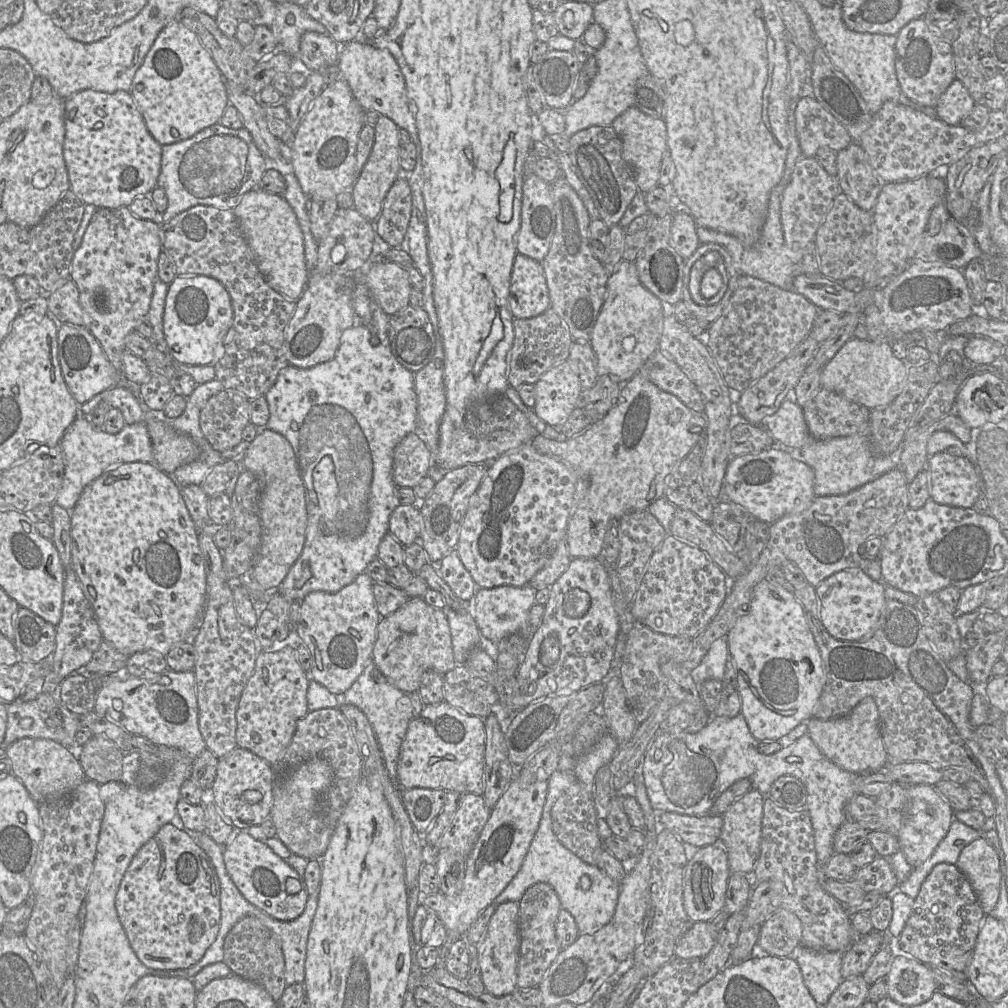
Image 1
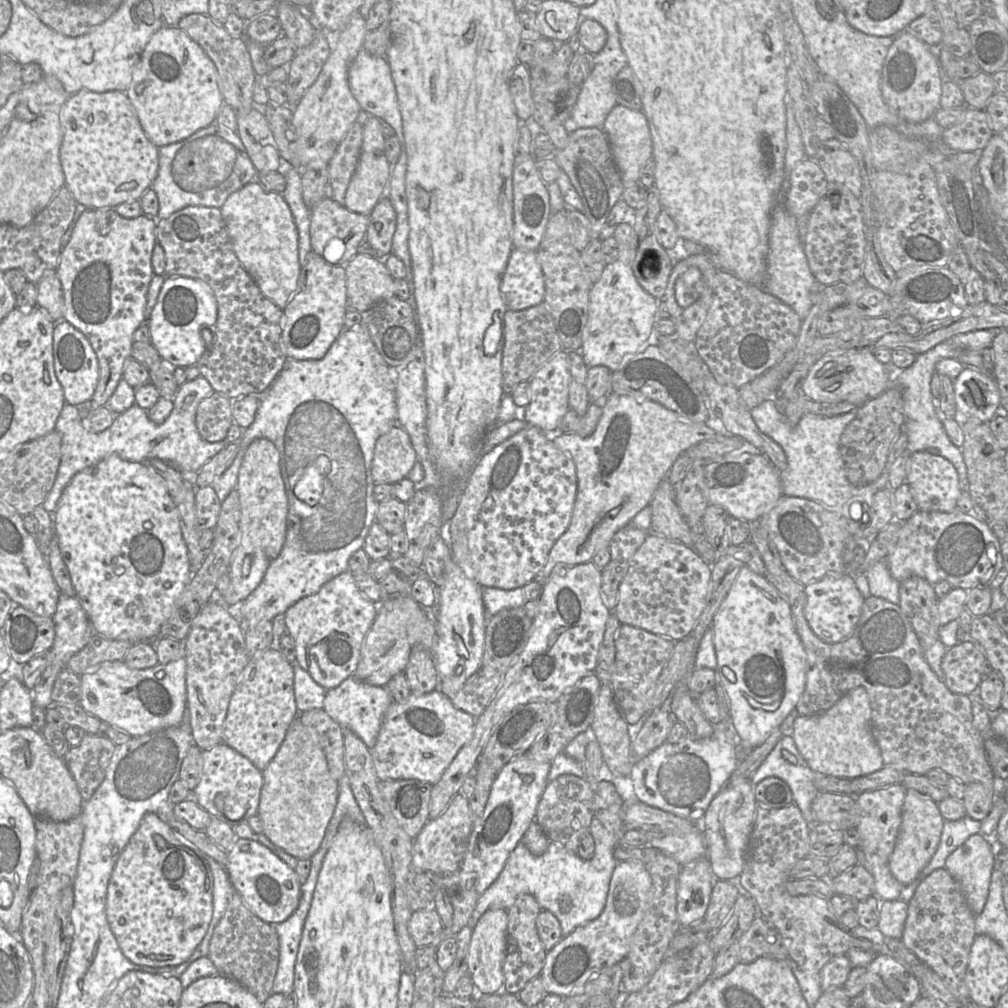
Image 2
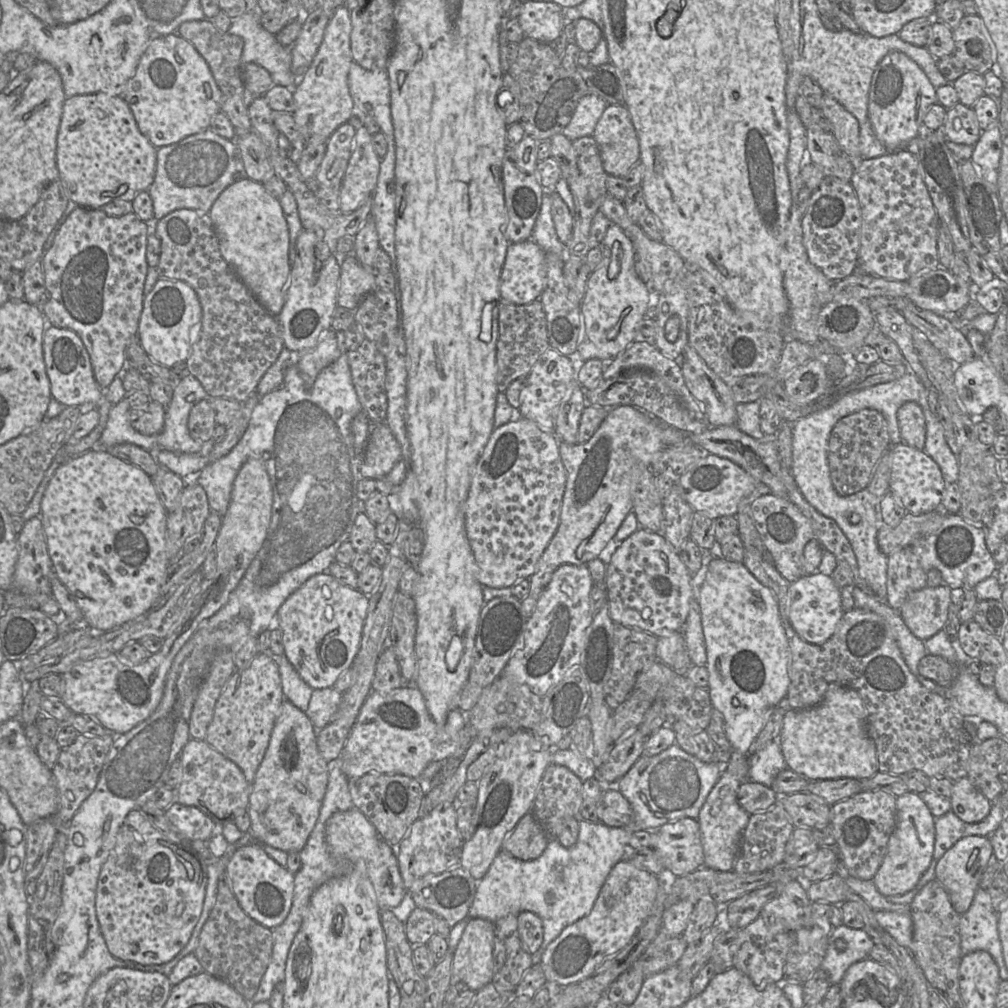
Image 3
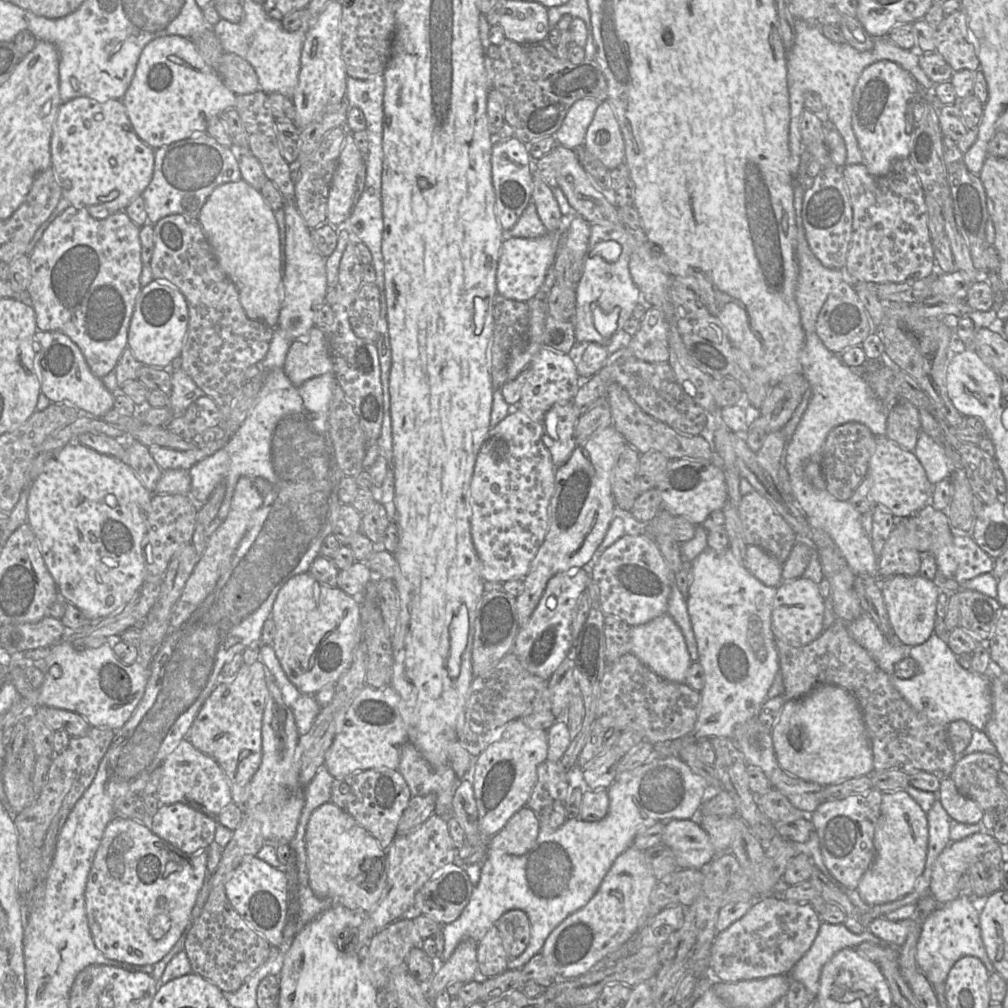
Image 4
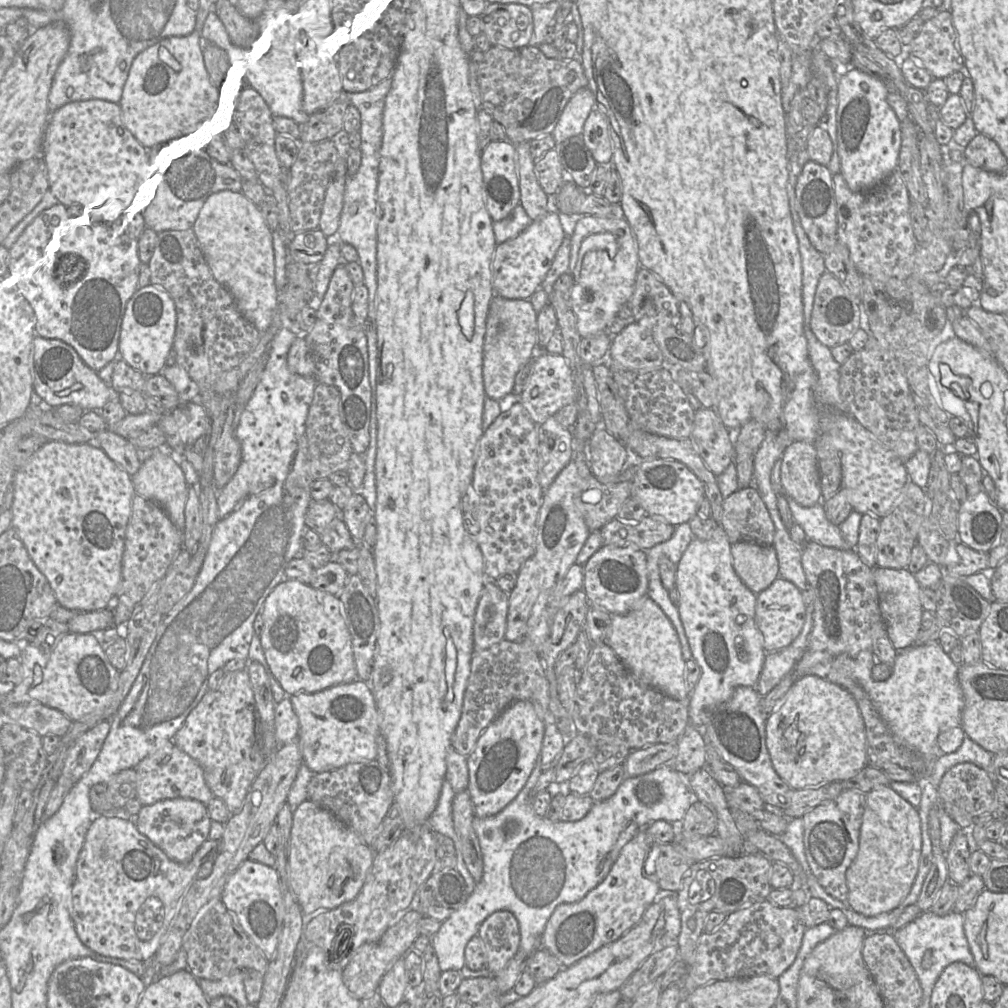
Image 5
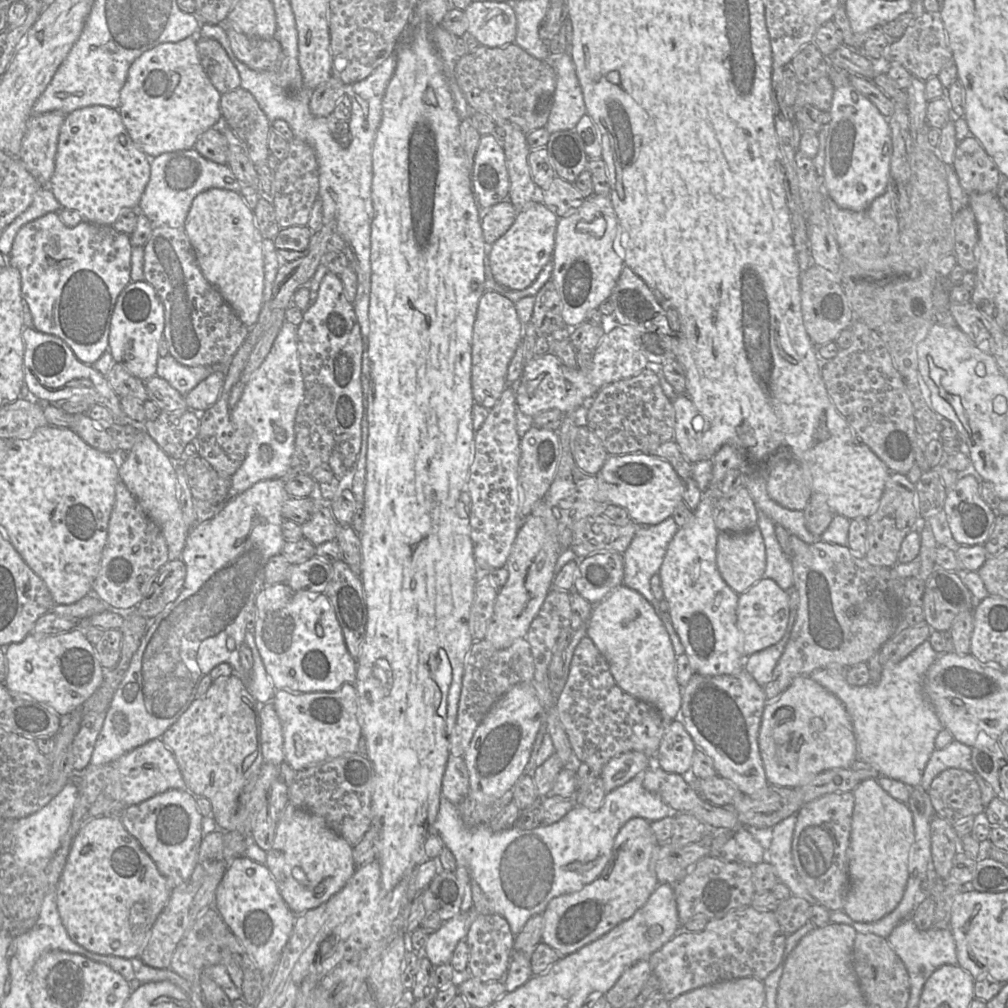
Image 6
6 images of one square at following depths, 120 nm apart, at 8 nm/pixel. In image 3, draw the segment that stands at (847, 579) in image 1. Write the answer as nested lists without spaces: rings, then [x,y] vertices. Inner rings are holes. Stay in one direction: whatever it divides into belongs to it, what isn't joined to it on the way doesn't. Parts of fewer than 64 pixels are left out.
[[[821,573],[809,574],[790,582],[785,606],[792,628],[803,640],[811,644],[822,644],[827,641],[844,614],[841,590],[830,576]]]

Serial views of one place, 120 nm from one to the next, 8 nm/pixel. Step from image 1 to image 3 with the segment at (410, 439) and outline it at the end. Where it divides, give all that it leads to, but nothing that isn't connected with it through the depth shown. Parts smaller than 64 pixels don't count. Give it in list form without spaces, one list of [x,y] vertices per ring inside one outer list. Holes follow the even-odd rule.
[[[378,424],[368,439],[360,474],[367,479],[385,477],[401,458],[401,446],[390,428]]]

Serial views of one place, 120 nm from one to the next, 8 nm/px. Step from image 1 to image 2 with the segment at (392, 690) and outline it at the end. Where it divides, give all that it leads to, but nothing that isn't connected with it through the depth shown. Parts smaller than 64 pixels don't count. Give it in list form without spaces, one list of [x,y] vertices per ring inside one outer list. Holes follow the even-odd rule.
[[[350,676],[337,687],[326,691],[322,709],[340,725],[341,730],[350,729],[370,749],[377,741],[383,717],[393,702],[385,687],[369,685]]]

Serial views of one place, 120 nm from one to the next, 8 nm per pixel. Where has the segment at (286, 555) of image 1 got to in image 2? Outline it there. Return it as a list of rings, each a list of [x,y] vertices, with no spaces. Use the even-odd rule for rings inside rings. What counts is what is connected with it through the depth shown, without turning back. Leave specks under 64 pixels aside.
[[[259,438],[248,446],[239,469],[236,490],[241,510],[240,541],[231,556],[229,587],[219,602],[225,606],[246,599],[257,588],[267,568],[281,552],[286,539],[288,496],[281,475],[280,454],[270,440]]]

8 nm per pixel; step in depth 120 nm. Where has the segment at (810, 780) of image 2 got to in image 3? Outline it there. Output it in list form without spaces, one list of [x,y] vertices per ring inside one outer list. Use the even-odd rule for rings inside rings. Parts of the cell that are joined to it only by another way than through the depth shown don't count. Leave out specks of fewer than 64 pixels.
[[[779,738],[769,745],[748,754],[747,781],[771,786],[779,772],[787,769]]]

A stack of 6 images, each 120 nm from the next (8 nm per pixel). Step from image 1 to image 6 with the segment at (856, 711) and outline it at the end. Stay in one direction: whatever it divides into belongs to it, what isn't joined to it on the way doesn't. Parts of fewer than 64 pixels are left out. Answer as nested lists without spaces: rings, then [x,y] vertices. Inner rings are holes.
[[[809,675],[795,678],[776,699],[766,703],[758,742],[768,783],[779,787],[798,787],[822,771],[848,768],[858,760],[853,723],[845,706]]]

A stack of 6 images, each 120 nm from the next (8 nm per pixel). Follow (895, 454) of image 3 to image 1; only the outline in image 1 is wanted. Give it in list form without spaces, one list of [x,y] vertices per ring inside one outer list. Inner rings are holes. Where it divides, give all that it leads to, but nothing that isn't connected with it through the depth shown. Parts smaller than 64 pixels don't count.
[[[940,452],[929,456],[930,497],[940,504],[971,508],[982,495],[982,479],[975,464],[963,456]]]

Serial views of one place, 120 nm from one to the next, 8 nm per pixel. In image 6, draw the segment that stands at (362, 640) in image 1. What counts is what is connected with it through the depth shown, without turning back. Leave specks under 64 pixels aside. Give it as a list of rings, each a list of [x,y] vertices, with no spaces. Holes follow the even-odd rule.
[[[286,583],[266,585],[257,595],[255,607],[254,640],[276,690],[333,692],[345,684],[355,683],[357,662],[346,647],[334,609],[324,593],[295,591]]]

